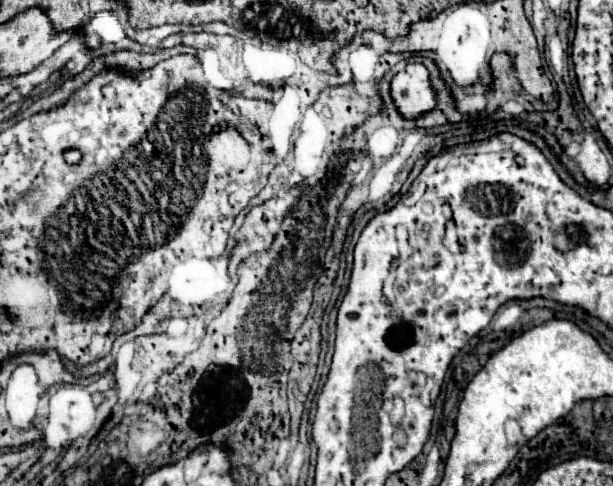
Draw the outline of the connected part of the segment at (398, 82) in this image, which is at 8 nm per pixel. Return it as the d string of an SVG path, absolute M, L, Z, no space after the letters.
M407 63L391 81L391 97L407 119L431 111L435 107L435 89L429 83L429 71L421 63Z

